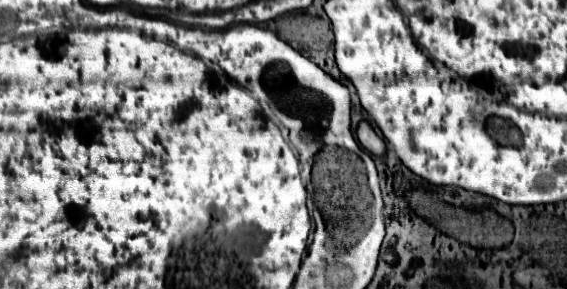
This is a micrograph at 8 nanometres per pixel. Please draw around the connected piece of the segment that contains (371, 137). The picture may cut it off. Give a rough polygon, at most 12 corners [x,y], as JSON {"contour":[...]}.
{"contour":[[360,121],[356,135],[374,155],[384,153],[384,141],[370,123]]}

